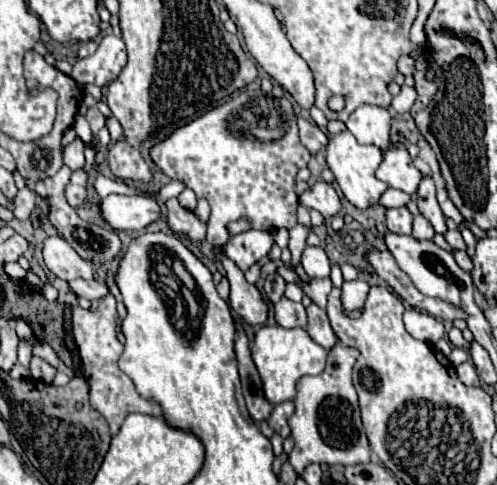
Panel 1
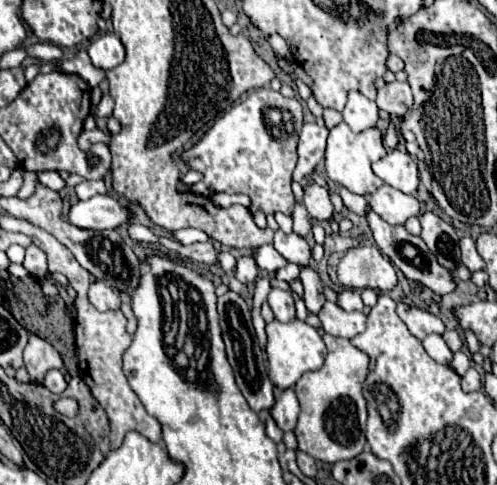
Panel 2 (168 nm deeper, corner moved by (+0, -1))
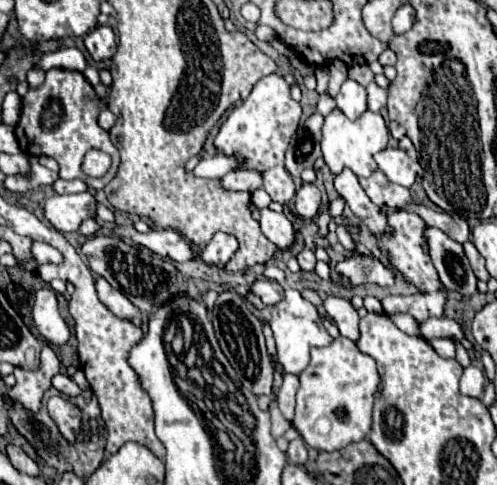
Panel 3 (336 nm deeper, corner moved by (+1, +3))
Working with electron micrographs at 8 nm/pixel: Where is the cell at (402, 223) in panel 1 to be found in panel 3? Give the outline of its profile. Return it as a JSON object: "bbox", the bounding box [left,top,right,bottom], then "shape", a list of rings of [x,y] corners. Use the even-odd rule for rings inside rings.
{"bbox":[360,170,412,208],"shape":[[[374,170],[368,178],[360,178],[360,184],[376,206],[388,204],[390,208],[400,208],[412,200],[410,192],[404,186],[392,184],[380,170]]]}

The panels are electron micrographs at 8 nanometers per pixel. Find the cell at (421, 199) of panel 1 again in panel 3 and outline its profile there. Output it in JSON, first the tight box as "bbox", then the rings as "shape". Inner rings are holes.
{"bbox":[426,228,478,298],"shape":[[[426,228],[426,240],[442,286],[466,298],[474,296],[478,292],[478,278],[474,276],[462,246],[438,228]]]}

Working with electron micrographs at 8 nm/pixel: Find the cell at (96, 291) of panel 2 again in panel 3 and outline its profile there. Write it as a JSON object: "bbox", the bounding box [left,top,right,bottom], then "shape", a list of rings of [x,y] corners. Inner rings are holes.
{"bbox":[96,278,138,320],"shape":[[[98,278],[98,280],[96,280],[96,290],[98,290],[100,302],[102,302],[114,316],[118,316],[118,318],[122,318],[122,320],[132,320],[132,318],[138,314],[136,308],[132,306],[132,302],[130,302],[124,294],[120,294],[118,290],[114,290],[104,278]]]}

